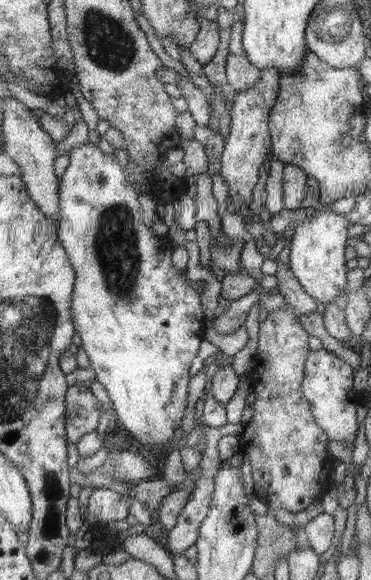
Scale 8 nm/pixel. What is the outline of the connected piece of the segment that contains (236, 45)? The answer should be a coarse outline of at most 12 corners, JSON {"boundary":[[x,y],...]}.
{"boundary":[[234,19],[225,63],[236,93],[253,88],[261,70],[243,50],[244,22]]}

